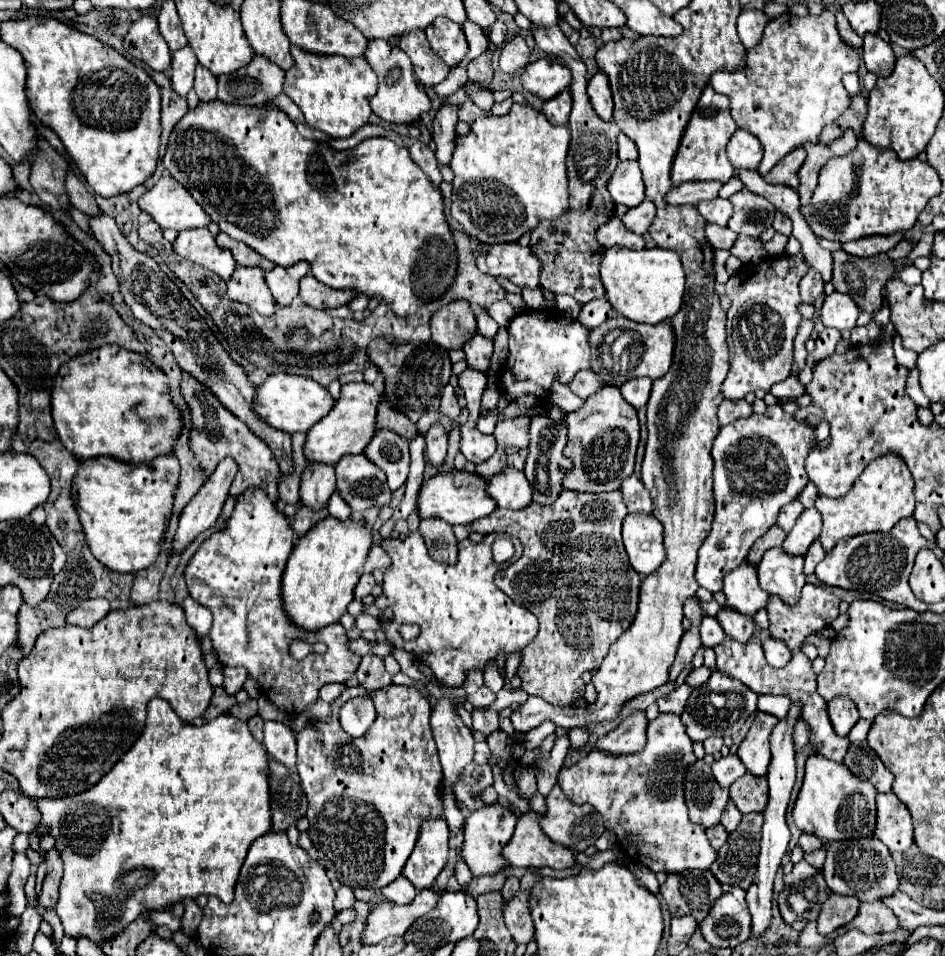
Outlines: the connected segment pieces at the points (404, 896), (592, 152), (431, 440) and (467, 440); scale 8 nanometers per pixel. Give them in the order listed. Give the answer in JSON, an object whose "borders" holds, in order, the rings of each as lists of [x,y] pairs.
{"borders":[[[[399,876],[399,880],[393,880],[387,888],[383,888],[383,896],[395,904],[411,904],[411,900],[417,896],[417,890],[407,882],[407,878]]],[[[573,70],[571,96],[573,110],[569,118],[571,146],[567,154],[567,176],[569,176],[569,212],[551,224],[537,224],[531,232],[529,248],[541,262],[541,288],[551,290],[555,296],[569,294],[581,304],[605,296],[603,282],[599,278],[599,266],[605,248],[597,242],[597,228],[615,214],[615,202],[607,190],[607,182],[617,168],[617,136],[619,126],[605,122],[597,116],[587,96],[587,76]]],[[[433,424],[427,430],[425,440],[427,440],[427,462],[439,468],[447,454],[447,430],[443,428],[443,424]]],[[[469,402],[467,410],[469,410],[469,420],[461,426],[461,452],[465,454],[465,458],[469,462],[473,462],[477,466],[477,464],[489,460],[495,454],[497,440],[495,440],[495,436],[481,434],[475,428],[475,420],[477,420],[477,414],[479,414],[477,404]]]]}

